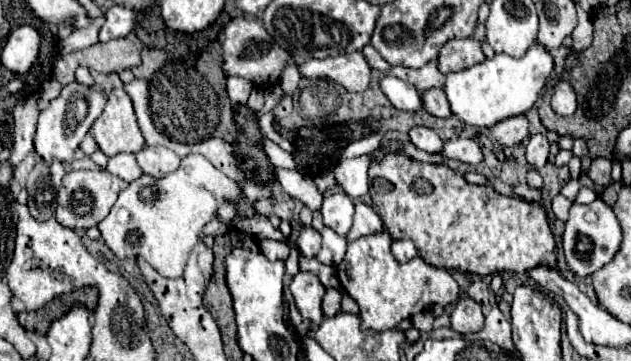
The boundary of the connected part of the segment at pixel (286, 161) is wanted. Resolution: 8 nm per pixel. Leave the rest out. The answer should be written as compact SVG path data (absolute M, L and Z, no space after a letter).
M263 136L263 138L261 138L261 144L263 144L263 150L265 150L267 160L269 160L273 166L281 166L281 168L295 170L293 156L291 156L289 152L285 152L279 144L275 144L275 142L273 142L273 140L269 140L267 136Z

